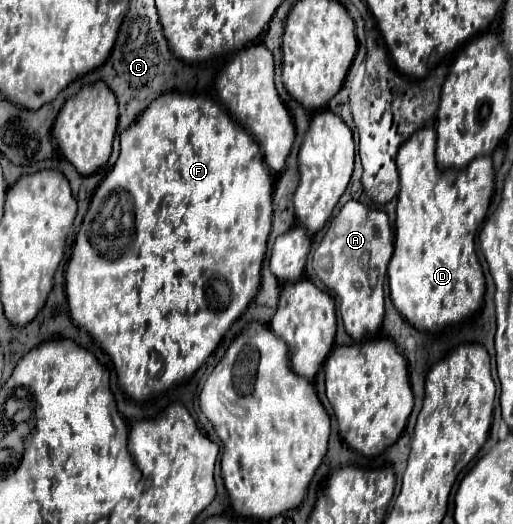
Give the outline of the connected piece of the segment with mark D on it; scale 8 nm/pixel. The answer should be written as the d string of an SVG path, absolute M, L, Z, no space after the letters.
M425 127L407 139L399 149L397 169L401 177L401 189L397 195L395 251L389 263L389 287L393 305L417 331L429 333L441 333L445 327L473 317L473 313L483 307L485 277L475 253L475 235L485 221L495 189L493 161L489 155L477 157L463 171L439 171L435 163L435 141L435 131Z

